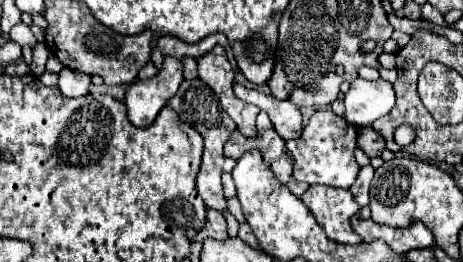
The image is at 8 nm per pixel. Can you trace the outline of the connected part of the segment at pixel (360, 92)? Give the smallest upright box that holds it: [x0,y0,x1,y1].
[343,78,395,126]

